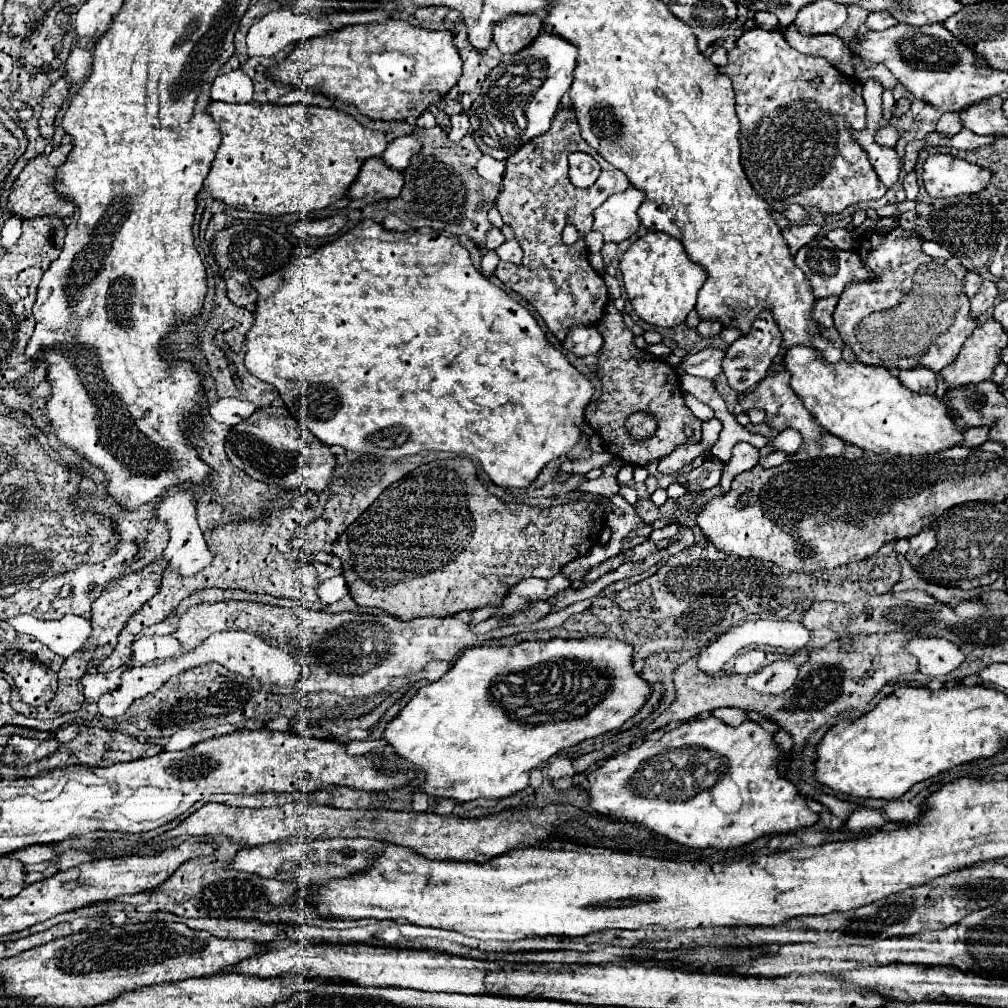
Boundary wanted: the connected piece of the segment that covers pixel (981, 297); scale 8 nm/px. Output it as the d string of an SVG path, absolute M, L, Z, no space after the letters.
M984 279L978 295L970 299L970 311L972 311L972 317L974 317L974 321L976 321L978 327L980 327L980 315L984 315L984 313L994 305L996 295L998 295L996 285L994 285L992 281Z

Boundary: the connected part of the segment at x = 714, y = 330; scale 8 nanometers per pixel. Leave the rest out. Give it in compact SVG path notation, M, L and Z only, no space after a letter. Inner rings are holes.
M702 319L700 321L700 325L698 325L698 333L702 335L702 337L712 337L712 335L718 335L720 331L724 329L724 325L718 321L708 321L708 319Z

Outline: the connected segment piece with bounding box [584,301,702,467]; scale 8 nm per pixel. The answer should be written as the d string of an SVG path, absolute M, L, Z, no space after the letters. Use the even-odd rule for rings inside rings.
M608 301L602 319L594 327L604 337L604 345L598 351L600 365L596 371L598 379L602 381L602 395L588 403L584 411L584 419L594 429L594 433L602 439L604 449L616 459L626 461L628 465L646 467L648 463L662 459L662 455L670 455L678 443L688 439L684 435L684 425L692 425L694 429L694 435L690 441L700 443L702 421L696 419L694 413L688 409L684 401L684 391L680 387L680 375L674 371L674 367L666 365L662 359L654 357L646 349L638 349L634 345L634 335L626 327L622 313L612 305L612 301ZM642 409L650 409L656 415L658 431L654 437L646 441L634 441L628 435L624 421L628 415L642 411Z

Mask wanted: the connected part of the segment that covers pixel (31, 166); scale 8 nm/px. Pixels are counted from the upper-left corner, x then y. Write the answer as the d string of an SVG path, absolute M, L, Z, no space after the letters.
M66 143L66 145L58 145L52 153L48 155L38 155L34 157L26 167L24 171L18 175L18 179L14 181L12 185L12 191L10 191L10 197L8 197L8 211L12 215L20 215L24 219L32 219L32 217L44 217L44 215L56 215L60 219L64 217L70 217L74 213L74 205L66 199L62 199L56 191L56 173L58 173L58 167L62 163L66 163L66 157L68 153L72 151L72 143Z

